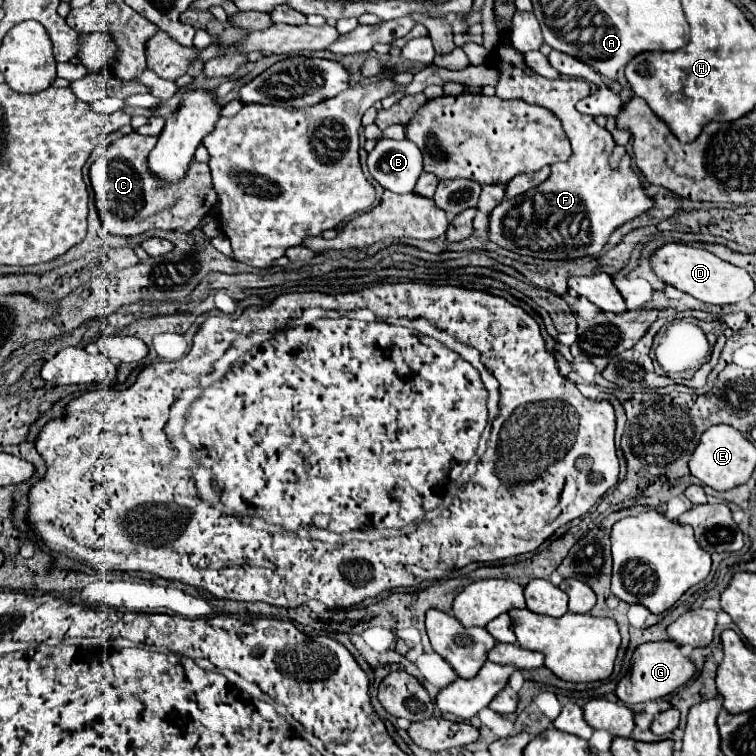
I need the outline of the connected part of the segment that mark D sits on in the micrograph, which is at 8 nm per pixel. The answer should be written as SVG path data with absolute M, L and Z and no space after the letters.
M665 243L659 249L655 249L649 255L649 263L653 273L673 285L675 289L693 295L695 299L703 301L703 303L711 303L711 305L727 305L727 303L739 303L743 299L747 299L753 293L753 279L751 275L741 269L735 267L723 259L719 259L717 255L687 245L687 243Z

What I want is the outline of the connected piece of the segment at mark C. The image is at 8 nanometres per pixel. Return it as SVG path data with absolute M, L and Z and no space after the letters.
M131 131L129 135L113 141L107 147L105 155L89 167L89 179L97 195L99 217L111 235L133 237L149 229L191 231L201 225L203 217L207 217L217 203L217 193L213 191L207 163L193 159L185 177L177 183L165 185L159 177L155 177L147 165L147 157L153 151L155 143L157 137Z

